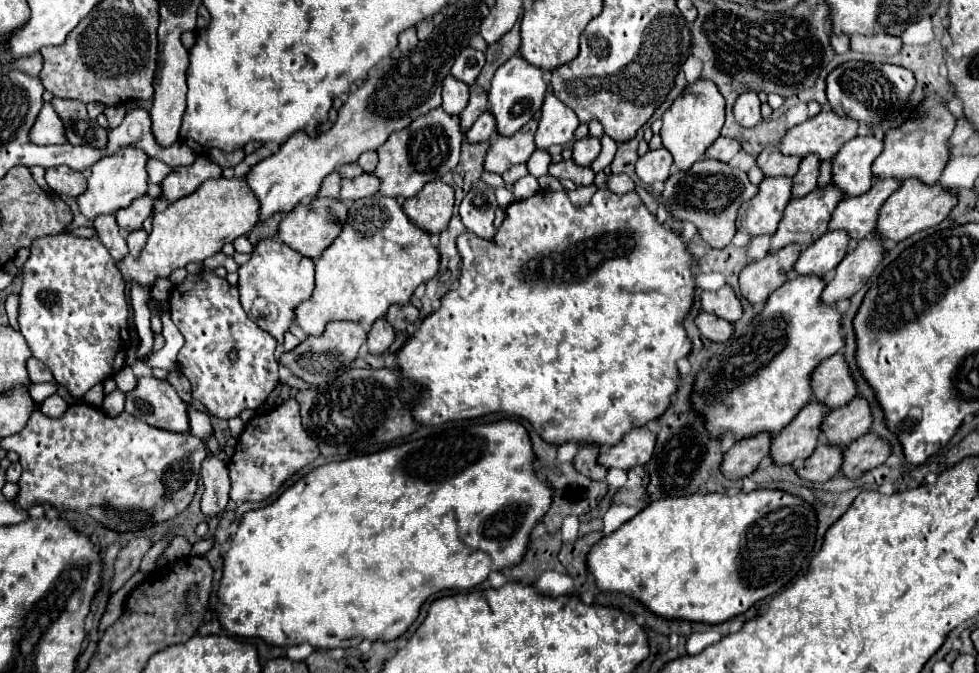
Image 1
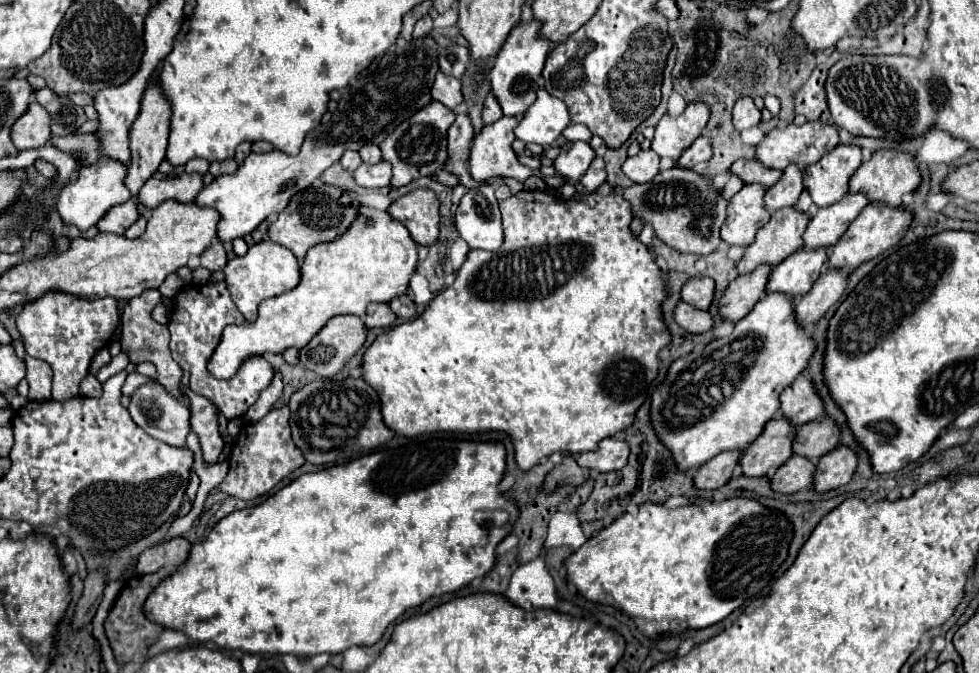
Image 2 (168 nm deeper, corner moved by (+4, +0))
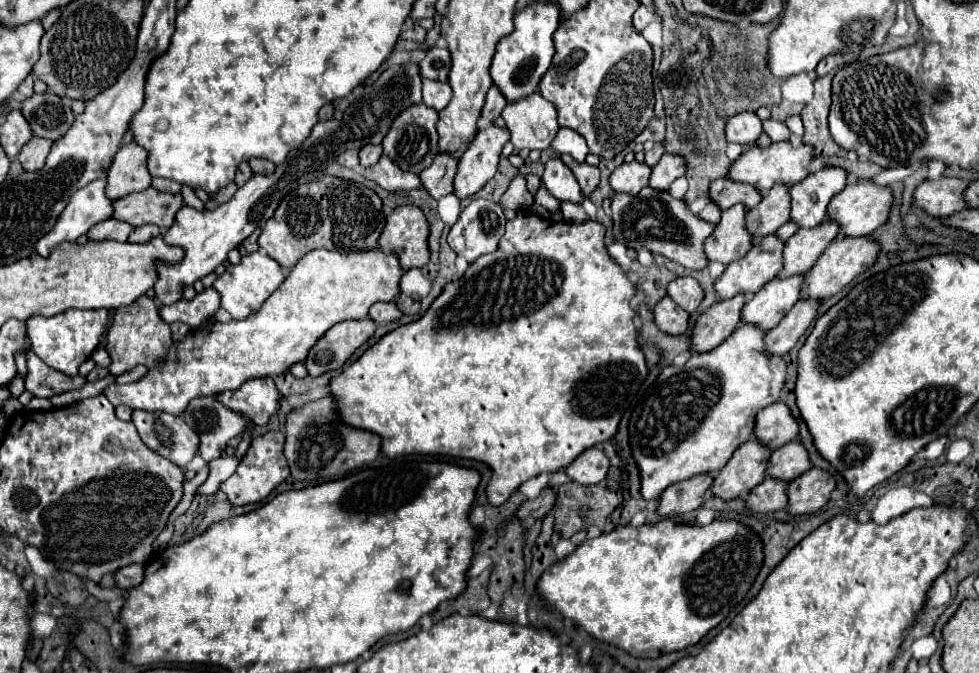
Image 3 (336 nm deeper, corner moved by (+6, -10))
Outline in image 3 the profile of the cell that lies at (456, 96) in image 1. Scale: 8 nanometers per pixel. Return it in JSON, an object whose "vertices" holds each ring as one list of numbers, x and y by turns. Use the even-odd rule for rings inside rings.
{"vertices":[[424,79,422,81,422,101,440,111,448,105,452,97,452,91,450,91,450,85,448,83,442,83,442,81,432,81,432,79]]}

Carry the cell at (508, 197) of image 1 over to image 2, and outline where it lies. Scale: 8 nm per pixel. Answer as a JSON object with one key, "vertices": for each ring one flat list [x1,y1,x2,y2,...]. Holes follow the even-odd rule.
{"vertices":[[458,113,456,121,452,123,450,131,448,131,448,147,450,147,450,159,446,161,446,169,456,173,460,177,460,185,468,187,468,189,479,188,485,182,476,182,470,173,466,171,466,159,468,159,468,151,474,139,474,131,472,131,472,123,468,113]]}

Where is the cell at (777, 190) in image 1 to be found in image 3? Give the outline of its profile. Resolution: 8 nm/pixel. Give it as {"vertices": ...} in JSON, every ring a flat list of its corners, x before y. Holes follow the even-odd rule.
{"vertices":[[734,205,722,211,722,219,716,225,714,233,704,241,704,253,708,261,718,261,728,265,738,261,752,247,752,235,744,229,746,209,742,205]]}

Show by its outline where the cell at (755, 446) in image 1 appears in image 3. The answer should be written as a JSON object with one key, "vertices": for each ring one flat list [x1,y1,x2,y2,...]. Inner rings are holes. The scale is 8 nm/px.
{"vertices":[[698,475,666,487,660,495,656,513,660,517,672,517,698,509,708,485,712,485,712,475]]}

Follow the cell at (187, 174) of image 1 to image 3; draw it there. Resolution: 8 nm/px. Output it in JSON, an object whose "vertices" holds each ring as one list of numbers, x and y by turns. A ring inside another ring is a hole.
{"vertices":[[146,189,140,193,132,193,124,199,112,203,114,213,112,219,124,221,132,227,140,227,146,223,154,223,162,229,168,229,174,221,176,211,182,207,182,195,160,193,156,189]]}

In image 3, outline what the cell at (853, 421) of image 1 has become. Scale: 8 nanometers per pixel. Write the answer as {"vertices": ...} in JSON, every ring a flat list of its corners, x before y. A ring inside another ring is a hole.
{"vertices":[[794,439,794,441,782,445,780,449,772,451,768,465,766,465,766,477,788,483,788,481,800,477,802,473,806,473,808,469,810,469,808,451,804,449,804,445,798,439]]}

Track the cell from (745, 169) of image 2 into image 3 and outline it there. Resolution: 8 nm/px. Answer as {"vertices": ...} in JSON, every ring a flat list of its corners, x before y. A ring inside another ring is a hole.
{"vertices":[[722,177,722,179,716,179,710,183,708,197,720,209,728,209,736,203,744,205,746,209,752,209,760,203,762,195,756,189,752,189,752,185,740,185,740,183,734,183,734,181,728,181,726,177]]}

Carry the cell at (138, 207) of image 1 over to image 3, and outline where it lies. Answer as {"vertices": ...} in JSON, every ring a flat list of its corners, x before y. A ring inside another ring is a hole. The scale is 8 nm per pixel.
{"vertices":[[106,219,98,225,94,225,88,233,88,239,90,241,104,241,104,239,114,239,114,241,126,241,128,235,130,235,132,227,130,225,124,225,122,221,112,221,112,219]]}

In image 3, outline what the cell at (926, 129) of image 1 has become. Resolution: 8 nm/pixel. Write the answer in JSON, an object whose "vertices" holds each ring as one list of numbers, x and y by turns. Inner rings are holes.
{"vertices":[[864,179,864,181,858,181,854,185,848,185,836,197,832,197,832,201,828,203,826,215,828,215,830,221,836,221,838,229,840,229,838,235,866,237,866,235,874,233,876,229,880,229,886,223,890,205,892,205,890,189,888,187,878,187,870,179]]}

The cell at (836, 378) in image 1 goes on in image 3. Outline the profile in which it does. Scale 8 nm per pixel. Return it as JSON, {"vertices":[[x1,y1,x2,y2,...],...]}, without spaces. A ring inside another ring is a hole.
{"vertices":[[772,403,758,411,754,437,768,449,778,449,798,437,798,423,784,403]]}

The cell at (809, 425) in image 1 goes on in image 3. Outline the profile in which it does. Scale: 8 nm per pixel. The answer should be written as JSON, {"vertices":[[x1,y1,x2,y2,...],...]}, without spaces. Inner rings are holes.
{"vertices":[[756,439,742,443,730,461,714,475,710,491,722,501,746,495,764,481,764,461,768,461,768,453,772,451,764,449]]}

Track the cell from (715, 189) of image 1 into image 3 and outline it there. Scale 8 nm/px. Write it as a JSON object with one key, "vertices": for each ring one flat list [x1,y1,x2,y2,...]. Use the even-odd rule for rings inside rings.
{"vertices":[[644,187,636,197,618,193,612,199,612,223,614,239,634,251,648,249,650,253,664,255,688,269,704,269,708,265,704,257,704,239,712,235,714,225,698,221,696,215,688,213,684,201,674,199,668,191]]}

